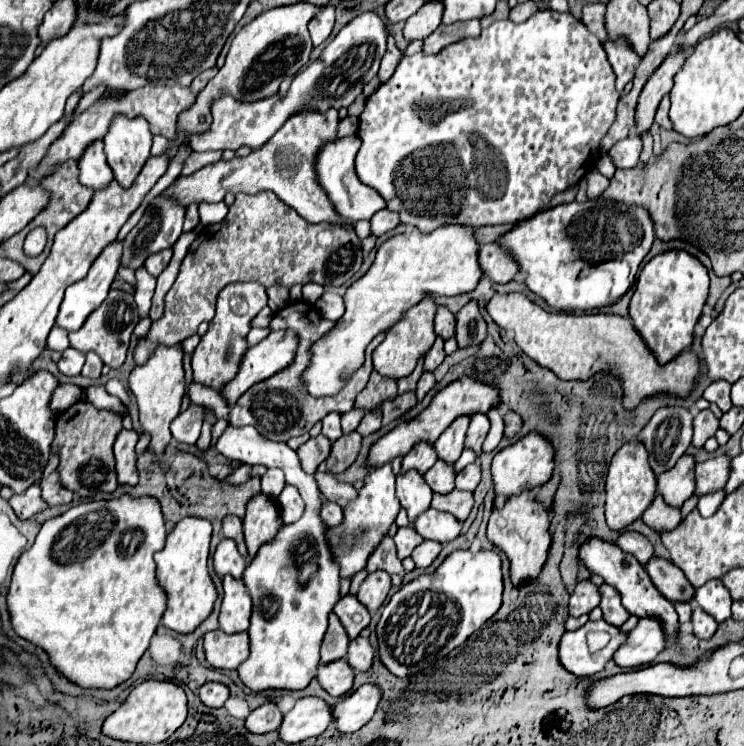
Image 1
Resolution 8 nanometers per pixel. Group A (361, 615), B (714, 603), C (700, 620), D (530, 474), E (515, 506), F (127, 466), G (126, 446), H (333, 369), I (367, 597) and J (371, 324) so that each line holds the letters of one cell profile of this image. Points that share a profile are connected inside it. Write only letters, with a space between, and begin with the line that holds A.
A
B
C
D
E
F G
H J
I

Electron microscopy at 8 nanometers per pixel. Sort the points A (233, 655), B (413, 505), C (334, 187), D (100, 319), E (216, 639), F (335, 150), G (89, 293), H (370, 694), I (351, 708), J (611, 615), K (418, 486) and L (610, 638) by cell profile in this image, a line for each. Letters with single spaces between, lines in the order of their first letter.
A E
B K
C F
D
G
H I
J
L

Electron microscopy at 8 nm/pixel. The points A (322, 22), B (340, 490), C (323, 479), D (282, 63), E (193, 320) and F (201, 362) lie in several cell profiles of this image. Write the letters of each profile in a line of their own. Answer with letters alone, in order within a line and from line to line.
A
B C
D
E
F

